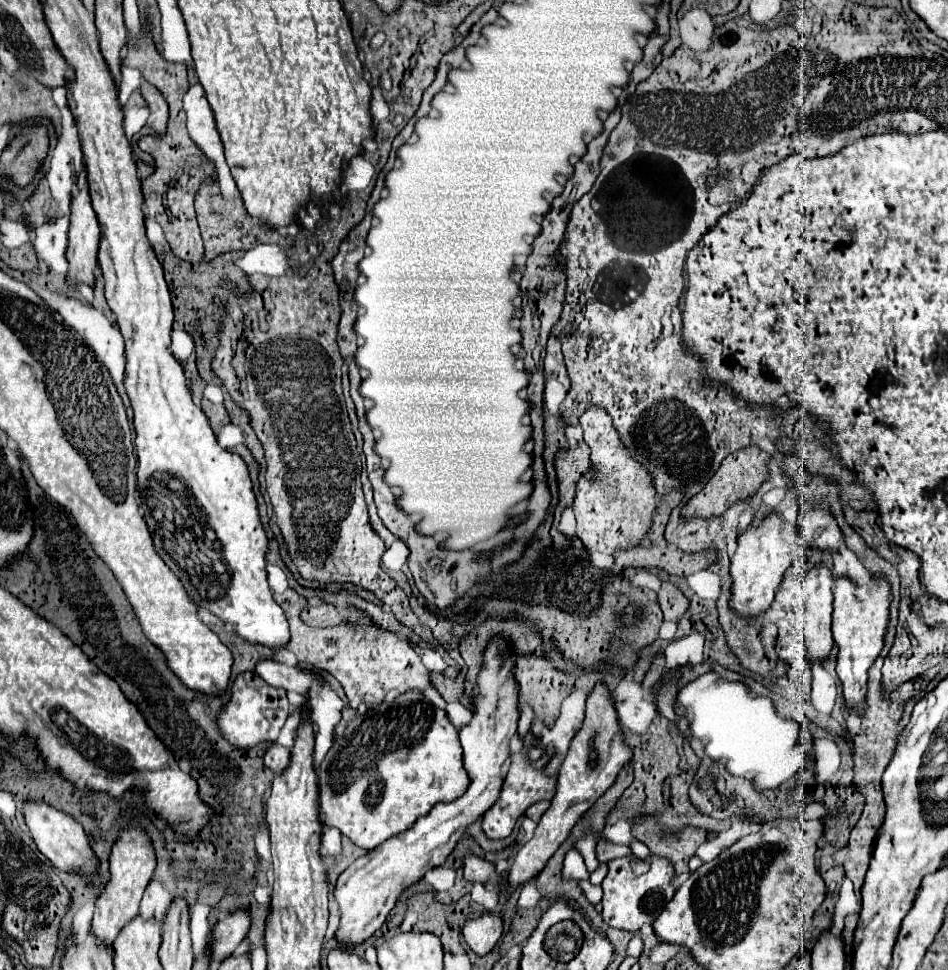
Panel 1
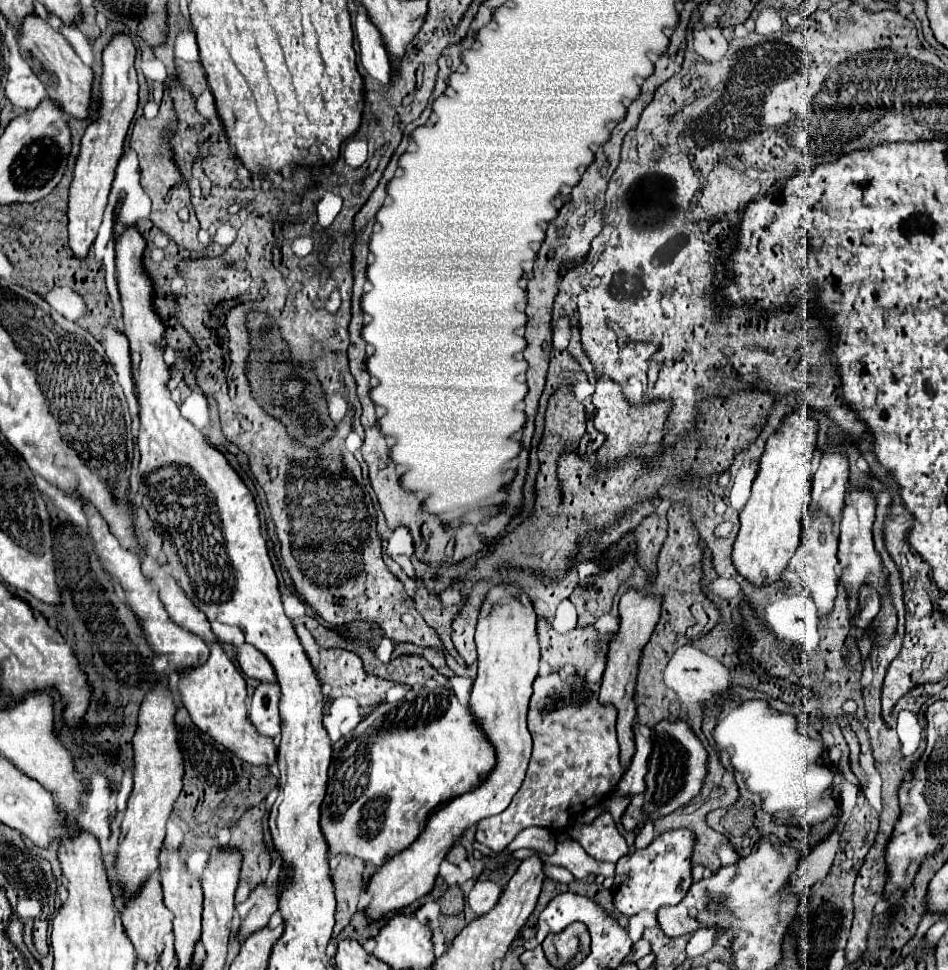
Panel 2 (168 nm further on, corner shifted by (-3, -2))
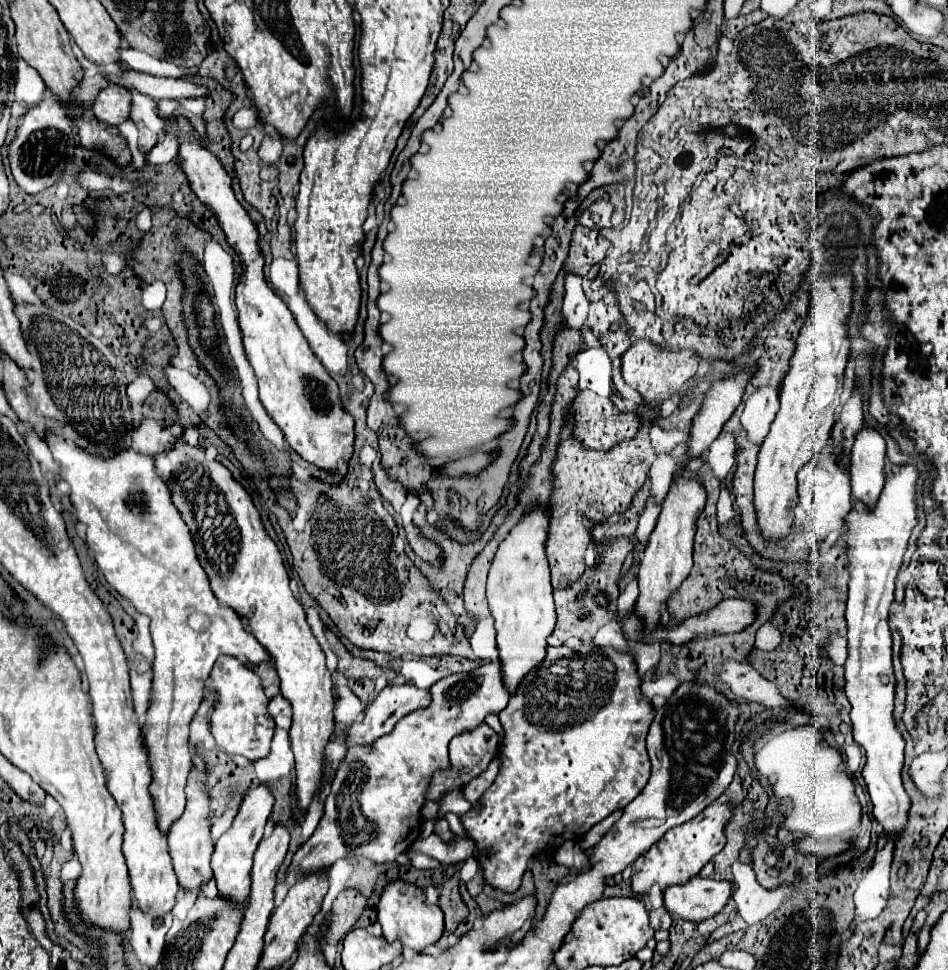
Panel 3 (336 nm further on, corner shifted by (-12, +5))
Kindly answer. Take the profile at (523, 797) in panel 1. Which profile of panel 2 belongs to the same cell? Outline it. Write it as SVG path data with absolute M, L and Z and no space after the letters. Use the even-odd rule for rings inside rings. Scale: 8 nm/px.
M548 672L534 680L534 694L528 708L528 730L534 740L530 766L526 778L516 792L512 804L498 816L484 818L476 824L476 840L488 846L492 852L502 852L516 836L528 826L548 828L562 832L584 810L606 800L616 784L622 780L626 768L620 764L620 748L616 742L616 718L618 712L610 704L598 702L600 682L588 684L578 672Z

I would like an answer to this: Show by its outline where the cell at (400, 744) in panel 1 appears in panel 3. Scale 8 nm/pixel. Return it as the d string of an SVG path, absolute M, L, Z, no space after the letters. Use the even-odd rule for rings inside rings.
M499 661L481 665L471 673L449 675L437 681L429 693L431 703L407 713L391 733L375 739L371 745L347 749L333 777L325 813L315 833L297 849L285 873L287 887L299 877L319 873L341 857L357 855L375 863L391 863L405 853L421 833L421 807L427 801L433 775L451 767L451 739L477 729L487 715L501 713L509 703L509 695L499 683Z

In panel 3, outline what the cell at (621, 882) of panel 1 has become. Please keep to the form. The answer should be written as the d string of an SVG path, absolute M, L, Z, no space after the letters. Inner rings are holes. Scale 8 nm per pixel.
M715 801L709 807L705 807L695 819L689 819L683 825L669 829L663 835L663 839L653 843L633 863L633 877L631 877L633 893L647 895L653 885L659 885L661 891L665 891L667 887L673 887L673 885L685 885L687 879L695 877L701 871L701 867L713 855L717 855L717 851L723 849L723 843L725 843L723 827L729 817L731 817L731 807L727 803Z

